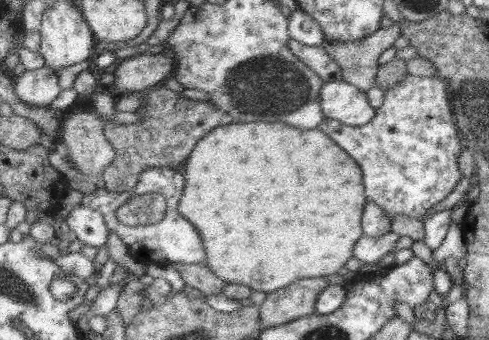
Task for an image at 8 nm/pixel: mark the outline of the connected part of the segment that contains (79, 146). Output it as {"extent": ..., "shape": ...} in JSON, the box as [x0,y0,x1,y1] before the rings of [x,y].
{"extent":[61,113,118,176],"shape":[[[79,113],[64,120],[61,145],[74,167],[89,176],[103,175],[118,151],[106,135],[108,122],[101,116]]]}

